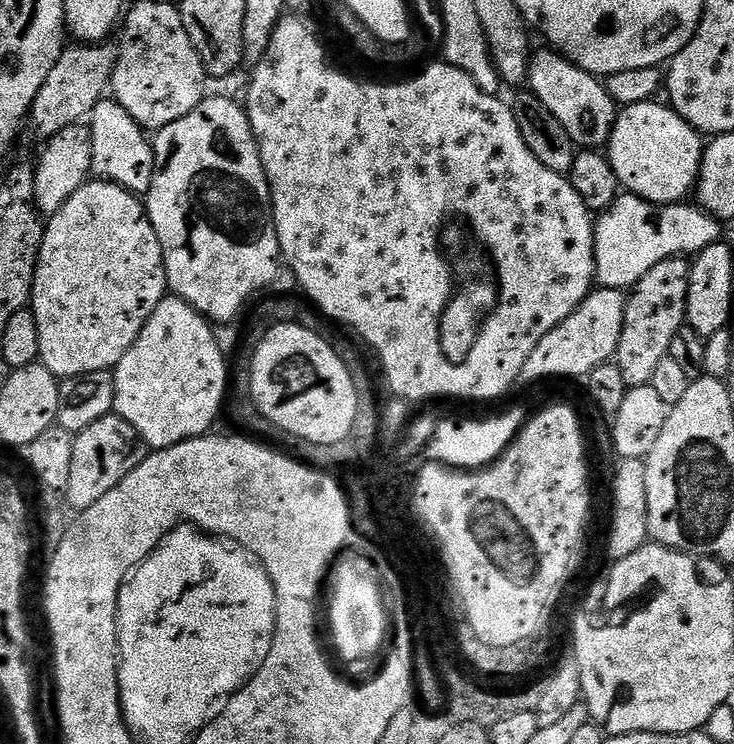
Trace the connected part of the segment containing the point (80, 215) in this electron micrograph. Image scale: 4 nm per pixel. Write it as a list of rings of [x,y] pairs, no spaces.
[[[89,179],[44,224],[30,301],[38,324],[39,363],[60,380],[115,369],[168,291],[162,246],[141,197],[109,180]]]

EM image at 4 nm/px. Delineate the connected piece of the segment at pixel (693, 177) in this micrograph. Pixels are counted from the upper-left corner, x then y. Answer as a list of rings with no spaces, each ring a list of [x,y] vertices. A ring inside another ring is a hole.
[[[647,100],[619,109],[606,155],[625,193],[655,204],[678,204],[699,181],[705,147],[701,133],[691,128],[667,103]]]

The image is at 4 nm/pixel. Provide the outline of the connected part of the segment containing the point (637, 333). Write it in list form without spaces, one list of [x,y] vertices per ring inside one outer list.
[[[683,256],[666,258],[666,262],[658,262],[658,266],[653,266],[627,293],[622,338],[618,338],[614,363],[622,370],[622,378],[626,378],[629,388],[651,384],[658,362],[668,356],[674,334],[685,327],[689,267],[689,261]]]

